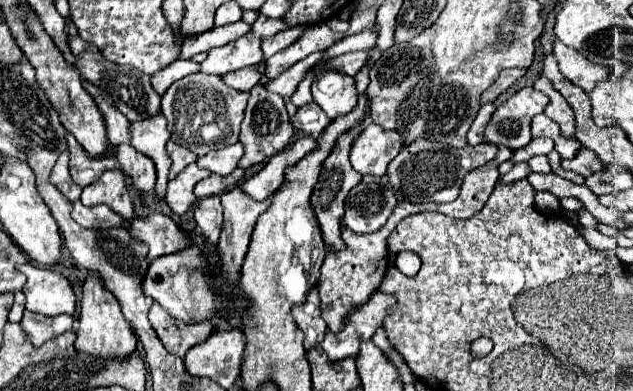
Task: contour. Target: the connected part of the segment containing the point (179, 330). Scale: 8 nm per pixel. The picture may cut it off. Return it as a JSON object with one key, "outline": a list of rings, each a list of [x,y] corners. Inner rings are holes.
{"outline":[[[157,301],[149,309],[149,321],[157,337],[175,357],[183,357],[193,345],[203,343],[213,333],[213,325],[209,321],[203,325],[183,325],[165,313]]]}

